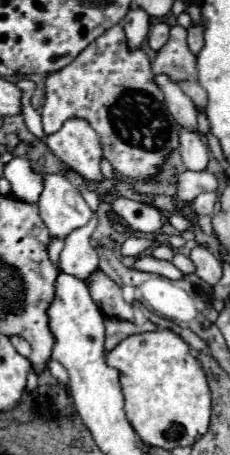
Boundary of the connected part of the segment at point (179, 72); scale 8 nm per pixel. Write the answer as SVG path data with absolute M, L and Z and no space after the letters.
M172 26L170 40L158 50L156 62L154 62L154 74L168 74L186 96L192 98L192 102L204 110L206 106L206 90L198 82L196 72L196 56L188 50L186 44L186 28Z

